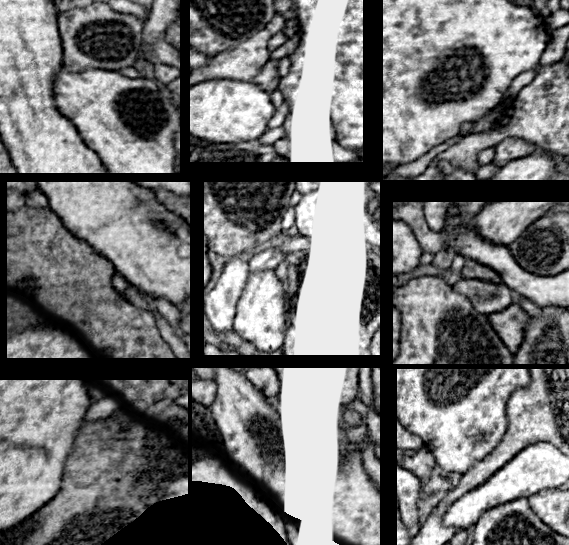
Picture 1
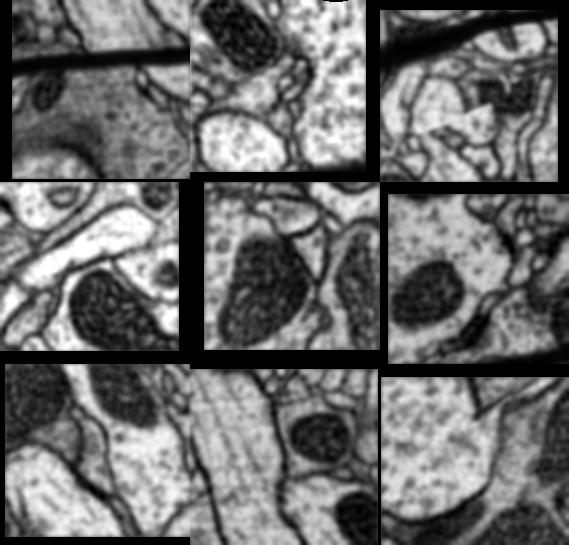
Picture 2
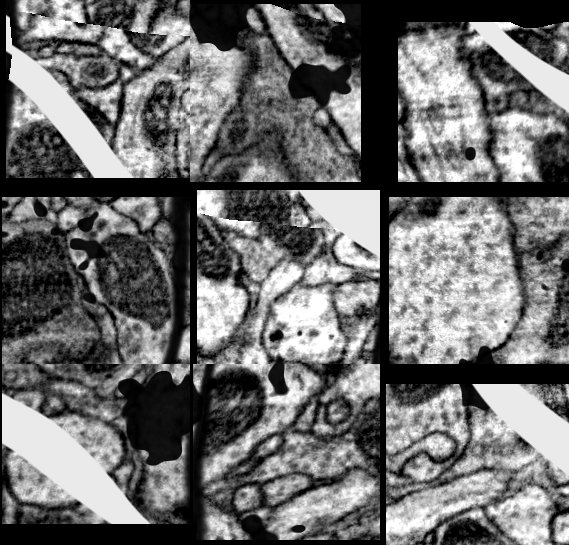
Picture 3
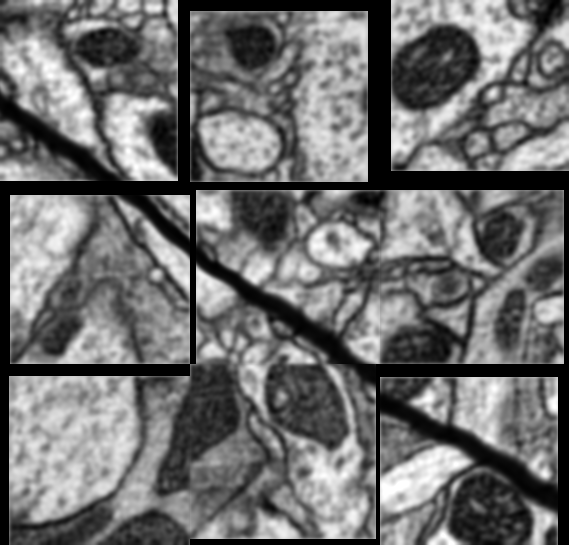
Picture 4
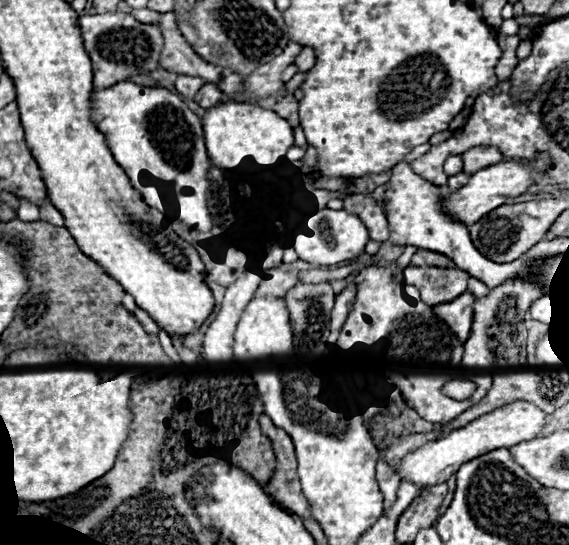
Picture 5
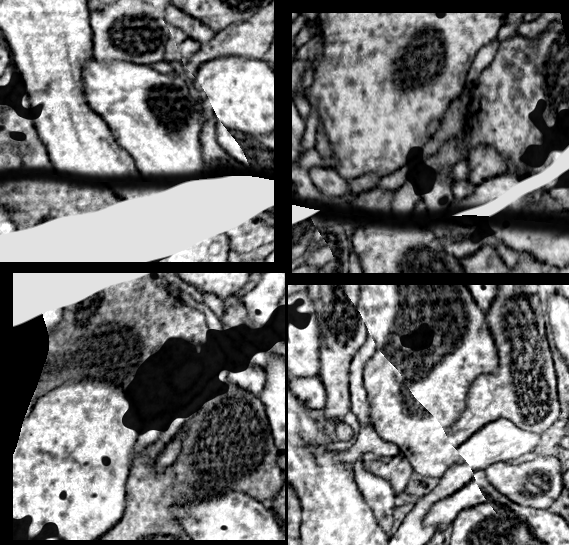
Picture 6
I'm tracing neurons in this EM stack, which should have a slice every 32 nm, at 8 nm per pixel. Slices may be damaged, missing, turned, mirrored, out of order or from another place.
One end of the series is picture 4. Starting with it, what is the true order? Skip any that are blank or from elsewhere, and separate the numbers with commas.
4, 3, 5, 2, 1, 6

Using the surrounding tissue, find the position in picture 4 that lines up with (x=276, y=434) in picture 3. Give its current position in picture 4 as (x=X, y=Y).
(x=495, y=83)

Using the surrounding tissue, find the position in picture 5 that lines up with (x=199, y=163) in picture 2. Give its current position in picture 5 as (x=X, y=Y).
(x=206, y=159)

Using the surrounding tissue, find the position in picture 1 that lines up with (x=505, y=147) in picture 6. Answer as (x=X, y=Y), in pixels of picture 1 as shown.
(x=532, y=140)

